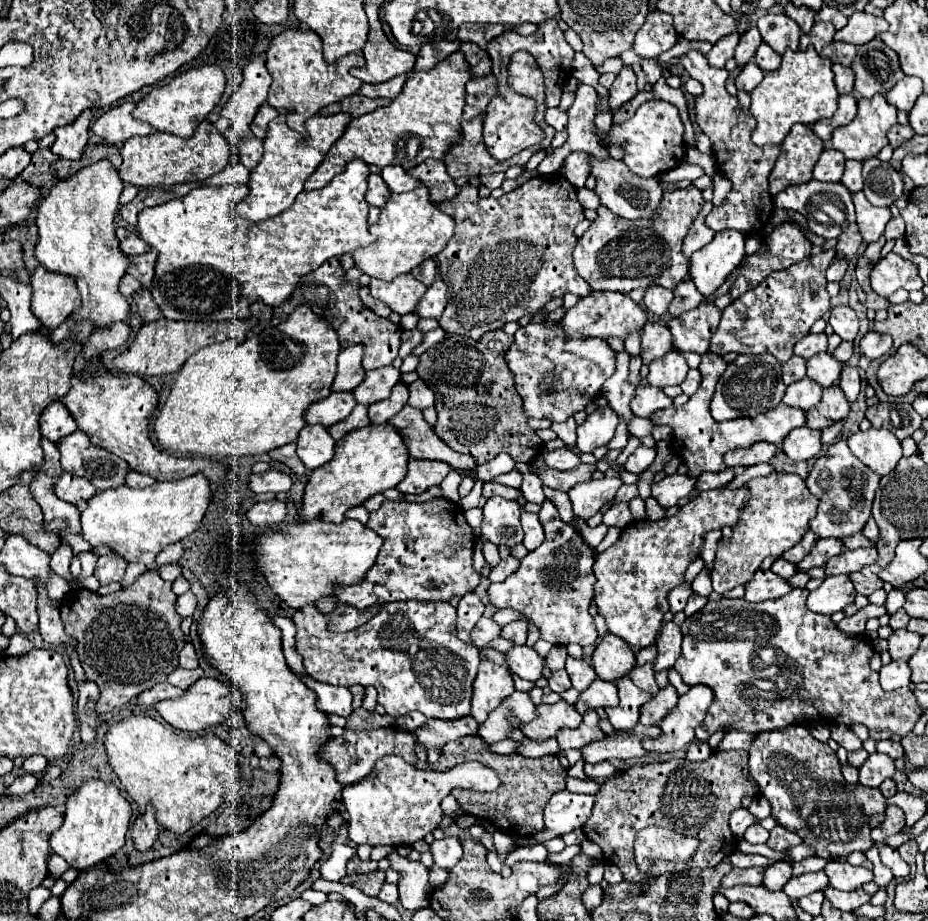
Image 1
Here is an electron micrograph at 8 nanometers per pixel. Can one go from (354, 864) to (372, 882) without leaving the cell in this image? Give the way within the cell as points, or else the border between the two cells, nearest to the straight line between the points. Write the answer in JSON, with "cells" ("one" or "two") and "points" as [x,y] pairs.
{"cells":"two","points":[[347,874],[363,875],[379,869]]}

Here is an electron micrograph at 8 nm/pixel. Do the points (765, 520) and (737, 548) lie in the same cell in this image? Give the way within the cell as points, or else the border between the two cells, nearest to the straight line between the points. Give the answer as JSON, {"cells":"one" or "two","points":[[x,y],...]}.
{"cells":"one","points":[[749,535]]}

